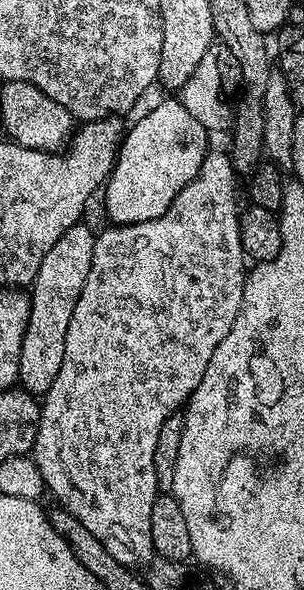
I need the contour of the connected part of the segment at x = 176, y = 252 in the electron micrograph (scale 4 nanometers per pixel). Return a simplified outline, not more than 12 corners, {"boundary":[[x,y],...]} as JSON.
{"boundary":[[238,204],[97,233],[43,485],[127,566],[153,454],[242,309]]}

